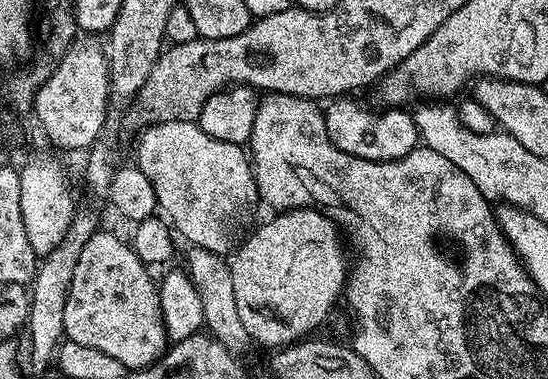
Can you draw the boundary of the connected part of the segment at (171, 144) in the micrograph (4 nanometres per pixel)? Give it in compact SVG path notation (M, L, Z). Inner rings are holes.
M194 121L160 122L142 130L134 157L138 167L143 163L176 163L176 195L163 195L158 204L175 234L193 247L231 256L249 234L256 206L262 203L245 148L210 137Z

